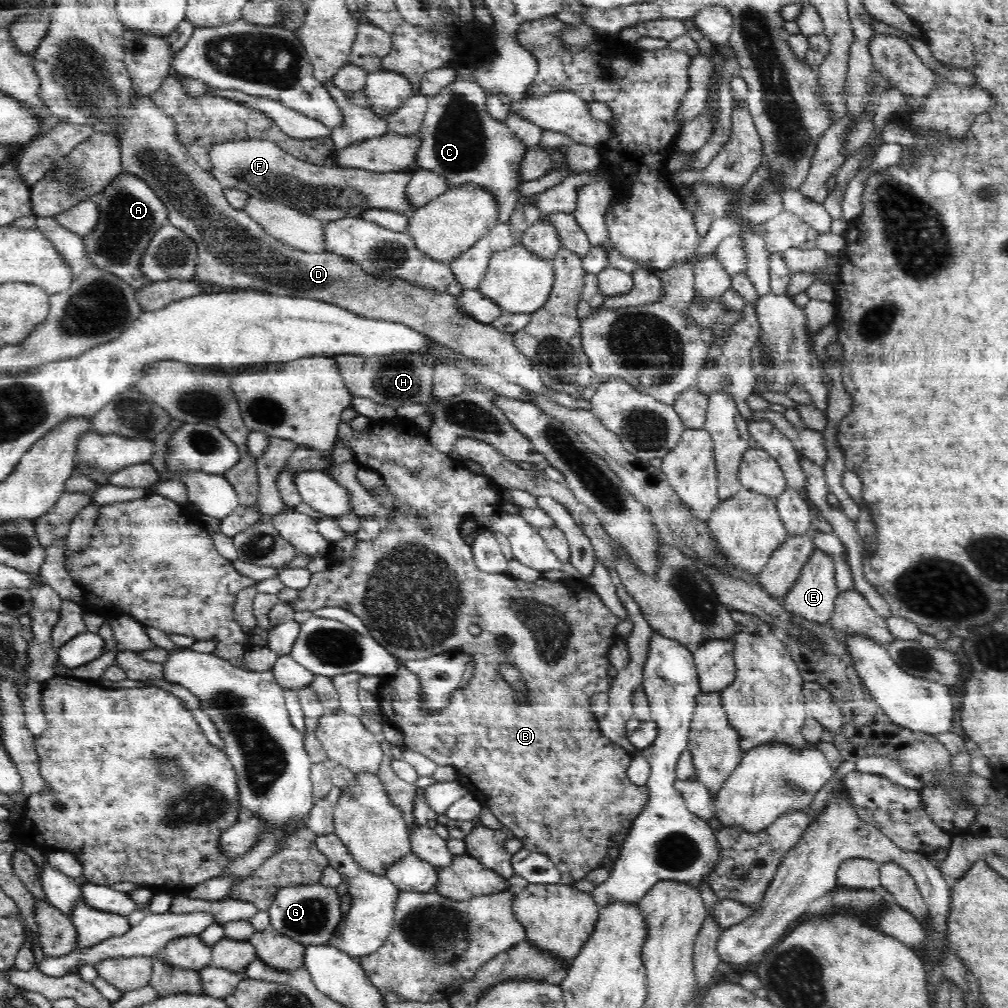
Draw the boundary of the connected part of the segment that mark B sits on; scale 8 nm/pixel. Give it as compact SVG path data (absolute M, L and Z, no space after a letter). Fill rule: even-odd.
M382 419L379 421L371 420L366 430L355 430L353 423L341 423L338 429L338 438L344 443L350 445L352 453L354 453L354 461L362 470L376 471L384 480L385 486L392 491L392 495L396 497L396 508L390 509L392 513L392 524L384 527L380 534L372 540L355 540L354 536L346 535L336 544L331 544L330 551L326 556L328 567L324 571L312 573L312 578L306 588L298 591L298 598L288 602L294 608L294 611L314 611L318 608L327 608L338 606L353 612L358 616L364 626L368 628L369 636L374 638L386 651L394 655L399 662L398 670L395 675L385 679L384 688L377 693L379 699L379 718L390 724L393 724L404 735L404 746L414 750L427 758L432 759L440 766L452 766L456 769L458 775L457 780L478 799L482 807L488 807L496 815L496 818L505 826L510 834L522 841L522 844L531 852L539 852L549 856L549 859L557 866L561 874L561 882L568 885L574 885L575 882L582 880L588 876L592 870L598 867L606 867L611 871L613 861L608 855L608 848L616 846L620 848L627 837L628 831L632 828L634 819L638 813L645 808L649 802L649 790L647 784L638 786L630 782L627 775L628 766L632 762L632 757L622 749L622 747L606 738L600 730L598 718L593 715L590 704L590 696L598 692L607 694L610 690L613 679L608 676L610 664L608 654L610 648L617 641L615 630L621 623L618 617L614 617L614 612L610 611L602 602L602 599L593 591L588 579L585 580L568 580L563 578L560 581L549 581L540 576L534 582L526 582L518 578L511 577L510 574L498 573L490 574L478 568L473 557L472 545L466 543L460 535L460 528L466 520L475 520L479 522L482 528L486 529L486 522L490 520L492 514L496 514L502 509L501 488L485 475L476 474L462 466L457 459L450 457L449 453L440 452L428 438L424 436L414 436L408 432L402 432L404 428L400 428L398 422L394 419ZM427 524L432 527L432 534L427 534ZM478 625L482 629L479 636L470 634L468 627ZM438 654L470 654L474 662L474 675L469 684L465 688L459 688L454 691L449 698L449 703L440 710L426 711L422 707L422 695L420 695L421 685L419 679L404 665L406 660L428 659ZM504 663L514 665L523 675L523 681L526 684L528 694L522 692L522 696L518 696L520 692L515 692L504 679L500 676L500 667Z

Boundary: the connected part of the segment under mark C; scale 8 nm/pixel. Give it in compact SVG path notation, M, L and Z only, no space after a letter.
M460 66L456 70L454 82L444 86L428 102L419 132L422 145L418 149L416 163L421 169L436 172L446 178L449 189L460 185L480 185L484 190L488 190L498 204L498 222L508 223L522 196L519 189L523 180L519 176L519 171L526 157L527 147L516 138L504 121L497 121L488 113L486 91L474 79L476 67Z

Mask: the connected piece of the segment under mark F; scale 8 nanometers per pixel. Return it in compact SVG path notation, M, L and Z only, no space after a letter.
M243 139L227 141L210 146L211 174L226 188L234 188L246 192L259 200L278 202L290 206L303 214L322 221L335 221L340 218L360 217L366 210L394 210L403 212L408 218L414 216L415 209L408 201L406 190L411 180L410 174L401 171L372 172L356 168L342 168L325 164L322 167L303 162L293 155L287 154L274 142L262 139Z

